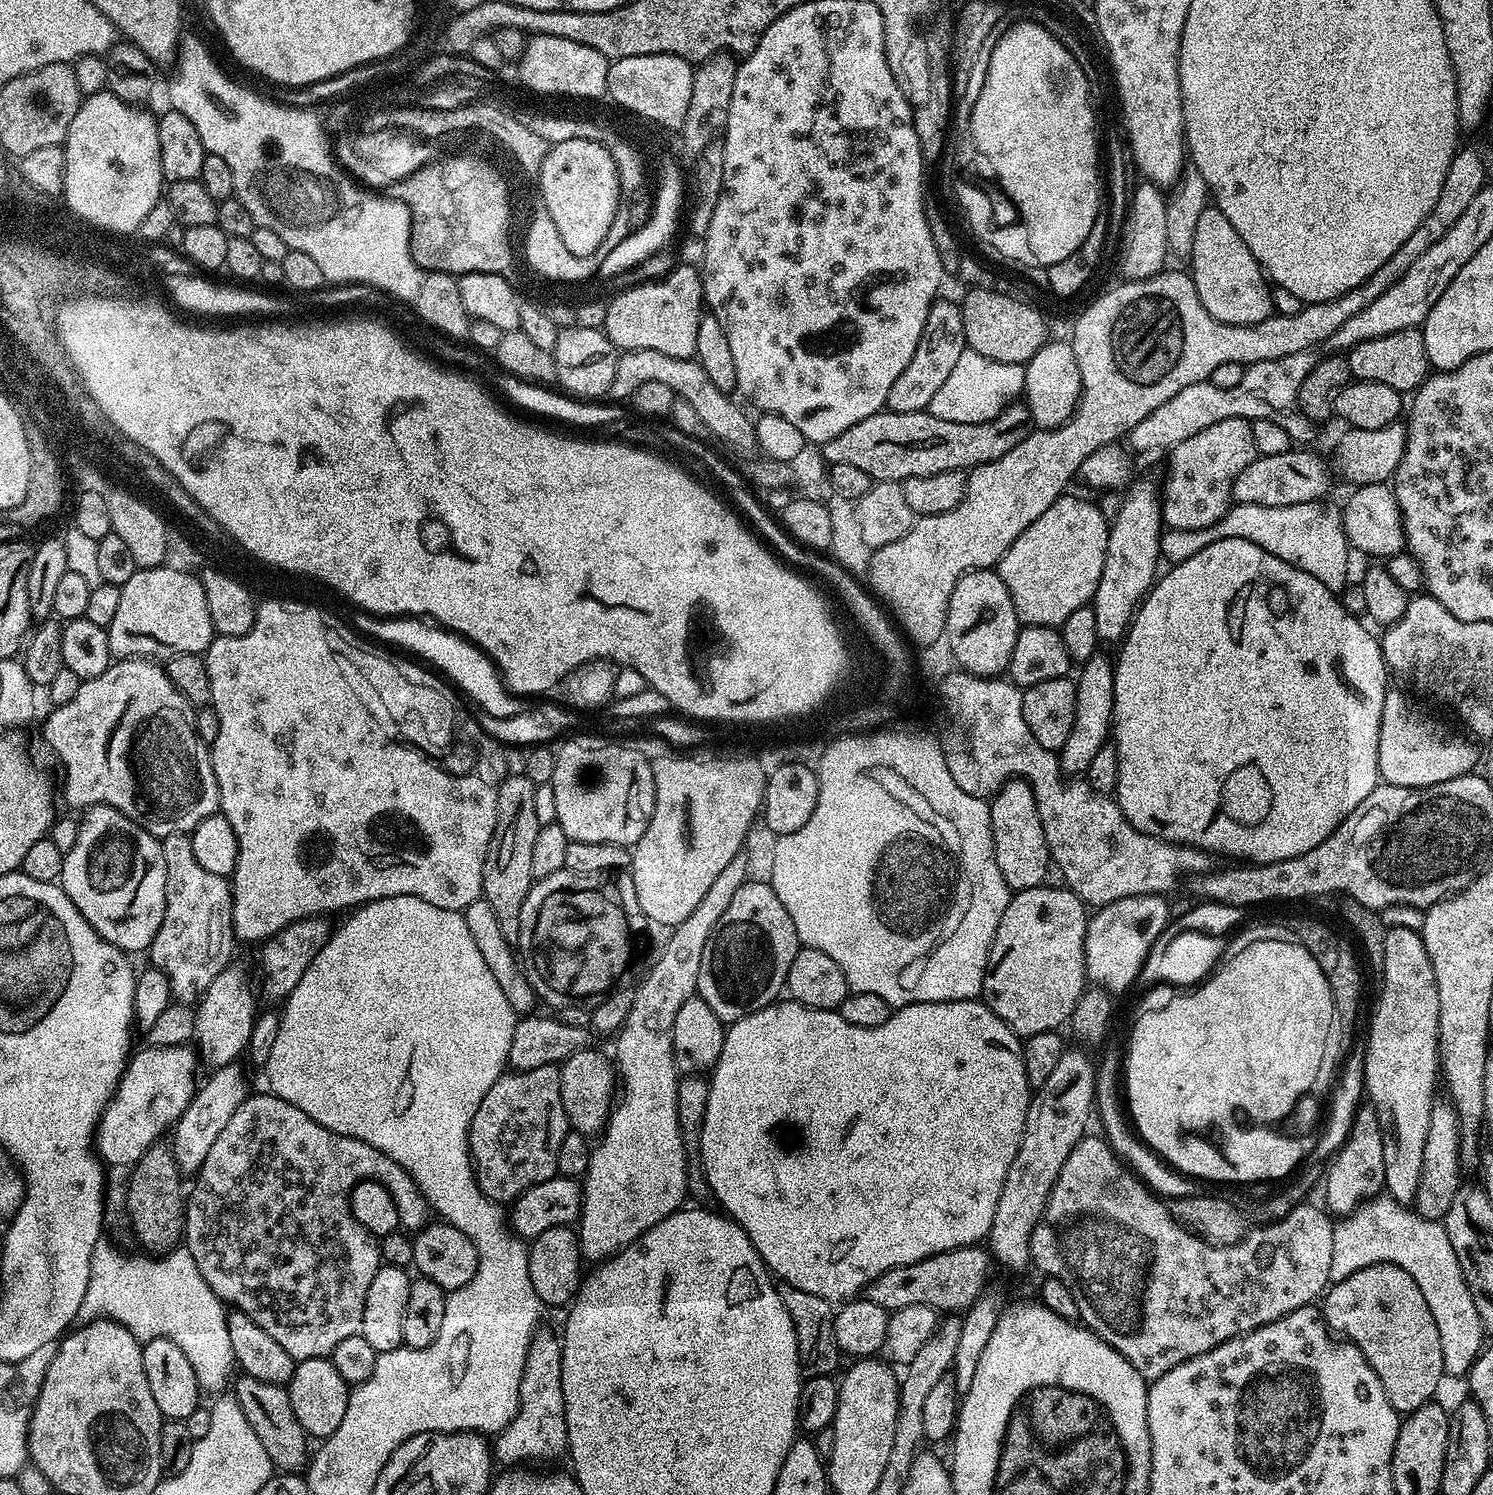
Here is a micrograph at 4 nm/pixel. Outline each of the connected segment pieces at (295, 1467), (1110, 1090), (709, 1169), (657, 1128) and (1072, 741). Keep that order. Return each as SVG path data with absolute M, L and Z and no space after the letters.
M240 1374L235 1377L234 1395L238 1406L250 1422L250 1427L262 1442L262 1447L269 1455L273 1469L284 1474L296 1474L309 1463L310 1437L302 1430L298 1418L294 1418L294 1406L290 1406L288 1389L283 1384L271 1384L270 1382L258 1382L258 1378Z
M1108 1056L1104 1061L1099 1062L1098 1071L1095 1073L1095 1107L1100 1108L1100 1120L1104 1123L1103 1135L1109 1144L1116 1151L1116 1155L1128 1165L1135 1175L1139 1176L1157 1196L1169 1198L1168 1196L1178 1196L1177 1198L1191 1197L1197 1191L1195 1179L1189 1178L1169 1166L1157 1153L1153 1152L1139 1135L1130 1127L1125 1113L1122 1111L1122 1100L1116 1097L1116 1060Z
M791 998L781 999L774 1004L768 1004L762 1010L754 1010L754 1014L746 1014L746 1018L731 1021L727 1025L724 1034L722 1054L718 1058L714 1071L710 1076L709 1105L706 1106L705 1122L701 1126L698 1150L700 1158L704 1162L702 1173L714 1198L720 1202L725 1213L739 1224L743 1232L748 1235L750 1242L758 1250L758 1254L764 1260L769 1273L779 1278L783 1283L794 1286L798 1290L806 1290L806 1294L818 1294L818 1298L829 1302L847 1302L859 1297L867 1289L870 1281L877 1280L886 1270L913 1264L919 1260L930 1258L934 1254L949 1252L955 1248L976 1246L989 1235L991 1222L994 1220L994 1212L998 1207L999 1195L1002 1194L1003 1183L1006 1182L1007 1172L1018 1154L1020 1143L1023 1140L1023 1128L1026 1126L1027 1108L1030 1099L1030 1083L1027 1078L1024 1065L1024 1046L1021 1037L1012 1031L1012 1027L998 1014L988 1009L987 1004L979 999L975 1000L951 1000L950 1002L926 1002L925 1004L906 1004L903 1008L897 1008L892 1017L882 1026L867 1028L866 1026L850 1026L846 1018L840 1016L839 1011L826 1008L807 1008L804 1004L797 1004Z
M741 850L714 878L710 890L694 906L690 918L675 925L671 929L672 937L664 944L656 965L644 976L644 981L634 990L632 1009L626 1018L624 1027L620 1029L616 1040L615 1067L618 1069L618 1080L624 1083L624 1097L611 1109L607 1124L599 1137L600 1145L592 1148L590 1166L582 1177L584 1202L580 1205L578 1235L580 1238L580 1255L585 1261L603 1262L610 1256L621 1252L628 1244L633 1244L646 1230L650 1230L658 1222L662 1222L670 1214L681 1211L685 1207L684 1198L689 1195L688 1152L683 1132L678 1122L678 1069L672 1053L672 1027L678 1010L682 1010L682 1002L693 999L697 995L698 966L702 966L702 950L706 950L706 942L718 922L726 906L730 906L730 898L738 894L738 890L749 879L747 851Z
M1103 654L1091 656L1083 661L1080 676L1076 682L1076 717L1074 730L1070 730L1070 738L1066 738L1066 746L1062 746L1058 753L1060 767L1068 774L1087 773L1094 754L1102 750L1102 746L1109 743L1112 726L1112 691L1114 690L1114 664Z

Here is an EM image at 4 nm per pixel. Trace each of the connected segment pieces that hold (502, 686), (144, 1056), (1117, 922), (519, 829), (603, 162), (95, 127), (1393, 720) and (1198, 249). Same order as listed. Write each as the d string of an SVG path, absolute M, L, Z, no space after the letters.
M358 618L354 628L357 633L368 633L380 640L389 640L392 644L401 644L402 647L417 652L422 659L429 660L436 668L441 668L477 704L477 709L494 716L524 714L522 704L516 702L516 698L520 698L522 688L517 688L509 680L498 678L498 664L486 652L480 652L466 636L442 636L418 624L376 624L364 618Z
M183 1044L165 1048L144 1046L141 1052L131 1053L128 1065L116 1083L116 1091L109 1098L100 1115L100 1123L96 1125L94 1148L105 1165L134 1166L142 1154L146 1154L148 1147L157 1143L163 1137L160 1135L175 1125L176 1119L196 1095L196 1064L197 1053Z
M1160 894L1127 896L1099 909L1088 921L1084 943L1084 970L1093 985L1112 994L1124 992L1141 979L1141 968L1152 944L1170 923L1168 904Z
M505 775L503 779L504 781L496 784L498 814L492 844L488 847L488 857L482 870L482 899L490 902L494 915L498 917L498 926L502 926L502 934L506 934L506 942L516 946L520 943L522 902L526 902L526 894L530 894L534 883L530 861L534 838L538 838L541 824L538 822L537 812L534 811L536 784L526 775Z
M574 138L551 145L538 173L538 196L550 212L570 254L588 256L606 238L621 204L619 174L614 158L596 141Z
M109 90L81 99L78 114L74 114L62 145L62 201L69 213L132 234L162 199L165 179L160 165L157 117L143 110L120 100Z
M1389 690L1384 696L1378 738L1378 766L1383 783L1399 788L1425 788L1450 778L1469 775L1475 769L1472 767L1476 764L1476 748L1471 744L1473 741L1464 736L1436 732L1435 726L1428 724L1426 713L1412 712L1411 702L1402 693Z
M1207 206L1195 227L1190 275L1197 287L1201 304L1218 322L1257 324L1273 315L1273 289L1259 262L1246 250L1246 242L1238 238L1238 230L1230 226L1230 218L1215 206Z

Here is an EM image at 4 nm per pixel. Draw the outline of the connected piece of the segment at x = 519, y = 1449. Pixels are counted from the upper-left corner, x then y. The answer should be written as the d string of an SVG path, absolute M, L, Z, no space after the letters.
M537 1331L532 1337L526 1366L522 1374L520 1387L520 1405L518 1414L508 1423L504 1431L499 1433L494 1440L494 1456L506 1466L520 1466L523 1460L552 1460L555 1456L563 1457L568 1446L568 1431L566 1430L566 1410L564 1409L564 1395L562 1394L562 1344L552 1332Z

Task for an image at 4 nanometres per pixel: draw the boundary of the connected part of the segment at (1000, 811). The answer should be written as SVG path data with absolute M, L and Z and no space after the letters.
M1013 778L997 790L990 800L990 826L994 838L994 854L1002 878L1013 893L1041 887L1048 876L1050 857L1044 843L1044 827L1038 814L1034 790L1023 778Z

